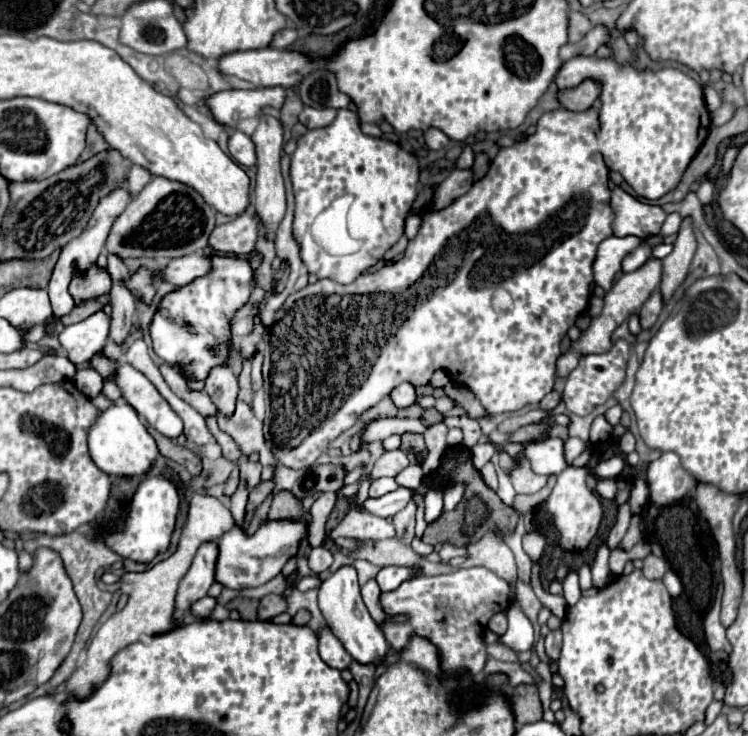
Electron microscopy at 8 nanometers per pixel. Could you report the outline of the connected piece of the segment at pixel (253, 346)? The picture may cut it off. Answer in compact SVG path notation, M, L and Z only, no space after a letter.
M256 317L256 329L254 333L250 333L246 339L244 339L244 345L242 345L242 357L250 359L252 353L258 349L258 343L260 343L260 333L264 331L264 325L260 323L260 319Z

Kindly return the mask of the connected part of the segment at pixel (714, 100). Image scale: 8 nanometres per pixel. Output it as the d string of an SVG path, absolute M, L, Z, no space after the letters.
M714 87L704 89L704 101L706 101L706 107L708 107L710 113L720 107L720 95L714 91Z

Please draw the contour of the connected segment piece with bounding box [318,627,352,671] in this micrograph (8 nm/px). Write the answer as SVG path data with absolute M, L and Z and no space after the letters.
M328 627L318 635L318 641L320 641L320 657L328 667L334 667L338 671L350 669L352 657L346 653L344 645L332 635Z

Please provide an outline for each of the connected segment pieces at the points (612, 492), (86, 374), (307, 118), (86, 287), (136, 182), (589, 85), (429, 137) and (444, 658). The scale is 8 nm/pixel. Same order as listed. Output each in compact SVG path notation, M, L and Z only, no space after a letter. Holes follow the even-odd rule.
M604 479L598 483L598 495L602 495L604 499L614 499L618 491L618 485L614 479Z
M82 369L82 371L76 371L74 375L74 383L76 387L90 399L94 399L96 395L102 393L102 387L104 387L104 377L94 371L94 369Z
M304 107L304 111L300 113L300 123L308 129L318 129L318 127L328 127L334 117L336 117L336 109L314 109L314 107Z
M94 263L86 271L80 271L74 267L74 275L72 275L68 291L74 299L74 305L78 307L88 299L96 299L100 295L110 295L112 285L114 285L114 279L110 277L108 269Z
M132 165L130 173L128 173L128 193L130 193L130 197L138 195L150 179L152 179L152 173L148 169L144 169L142 165Z
M584 79L580 85L576 85L572 89L558 91L556 99L568 111L586 111L588 107L594 105L594 101L598 101L600 91L602 91L602 83L600 81Z
M428 129L424 133L424 141L426 141L426 145L430 149L444 149L450 143L450 139L442 131L438 131L438 129Z
M472 567L472 569L458 569L454 573L448 575L438 575L438 577L412 577L400 583L398 589L394 591L386 591L380 593L380 605L386 613L386 619L380 623L380 629L390 645L390 649L394 653L400 653L414 635L418 637L426 637L436 649L438 649L438 657L440 657L440 679L466 679L466 677L478 677L484 669L486 663L486 645L482 641L482 635L486 631L488 621L492 619L492 615L500 613L506 609L506 605L510 605L510 585L500 579L498 575L494 575L490 569L486 567ZM396 615L408 615L410 619L404 623L394 623L390 621Z

